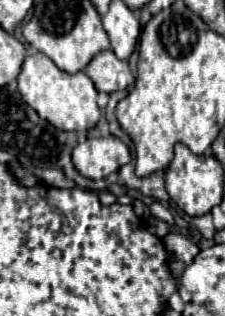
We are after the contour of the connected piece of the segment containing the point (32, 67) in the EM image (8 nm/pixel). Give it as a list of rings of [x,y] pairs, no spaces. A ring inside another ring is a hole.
[[[40,52],[26,56],[22,64],[22,72],[18,76],[18,90],[24,102],[30,108],[34,108],[40,118],[48,120],[58,130],[86,132],[86,130],[92,130],[100,120],[100,108],[96,104],[98,92],[92,80],[84,72],[78,72],[78,74],[62,72],[48,56]]]

